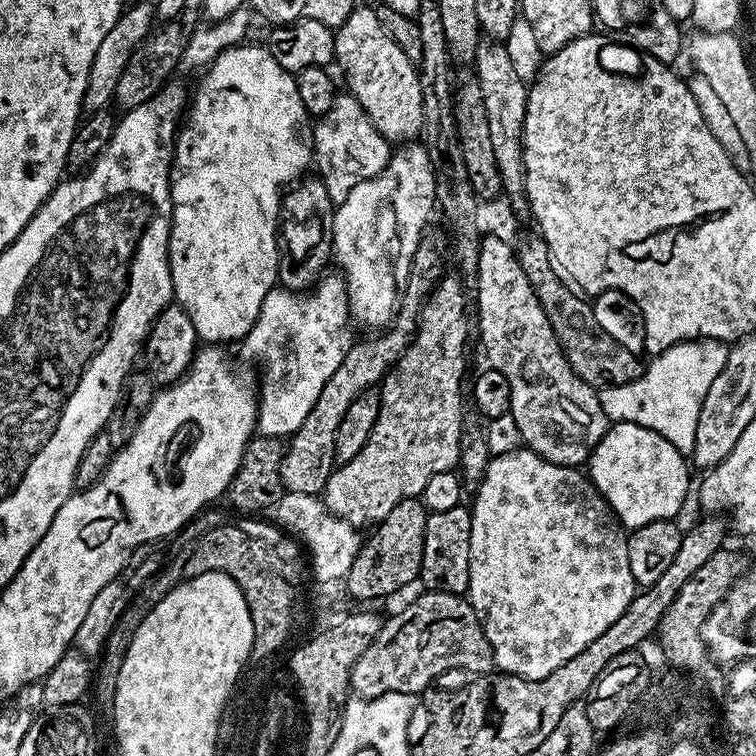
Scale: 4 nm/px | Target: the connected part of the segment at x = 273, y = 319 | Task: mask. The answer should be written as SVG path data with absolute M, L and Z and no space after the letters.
M325 275L307 294L289 292L274 286L258 310L258 318L242 341L248 360L264 360L264 373L258 383L255 431L261 436L291 437L314 410L322 386L338 370L345 352L353 343L348 329L348 289L339 275Z

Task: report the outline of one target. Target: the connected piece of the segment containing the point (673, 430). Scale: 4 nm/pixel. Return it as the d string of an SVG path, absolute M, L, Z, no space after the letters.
M687 340L681 344L670 346L670 350L666 350L662 354L651 357L647 361L644 373L634 382L630 382L626 386L610 386L609 388L599 389L600 401L602 402L602 410L608 415L609 421L612 422L634 422L638 426L646 426L650 430L654 430L658 434L662 434L662 438L666 438L666 442L670 442L670 446L674 446L686 458L691 457L694 450L694 430L698 430L698 410L702 410L702 401L706 398L706 390L710 390L714 378L718 378L722 366L726 366L726 358L728 357L729 345L722 340Z

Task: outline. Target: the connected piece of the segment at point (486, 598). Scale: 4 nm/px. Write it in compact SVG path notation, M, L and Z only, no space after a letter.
M521 450L492 456L478 488L480 493L477 494L476 501L470 504L470 582L466 598L472 603L475 612L480 613L480 619L484 622L484 633L492 647L495 667L501 672L527 680L546 678L546 674L554 674L558 666L570 662L574 654L582 654L582 650L586 650L586 646L590 646L594 638L606 634L606 630L610 630L610 626L614 626L614 622L622 618L626 606L630 606L630 602L638 594L636 579L634 574L630 574L629 533L612 511L612 507L604 500L604 495L592 485L592 481L579 467L567 468L561 464L546 462L536 452Z

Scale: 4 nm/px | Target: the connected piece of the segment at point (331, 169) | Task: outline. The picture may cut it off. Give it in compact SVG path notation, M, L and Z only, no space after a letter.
M351 94L337 95L330 111L315 121L312 128L312 151L315 171L336 206L346 202L350 190L354 190L358 182L374 178L384 171L393 153L390 141L374 130L374 122L370 122L366 110L362 110Z

